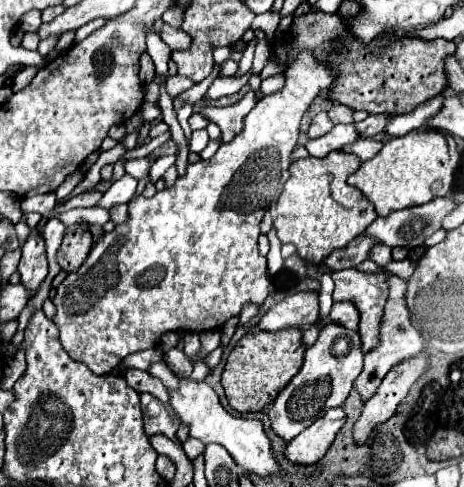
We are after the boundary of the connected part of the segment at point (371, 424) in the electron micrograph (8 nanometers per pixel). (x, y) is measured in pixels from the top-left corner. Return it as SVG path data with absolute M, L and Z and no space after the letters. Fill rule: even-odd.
M424 352L422 356L396 364L386 374L380 388L364 404L364 410L358 418L358 422L354 424L352 434L354 434L356 444L364 444L376 426L384 424L388 418L394 416L402 398L408 394L410 386L426 372L426 368L428 368L428 354Z

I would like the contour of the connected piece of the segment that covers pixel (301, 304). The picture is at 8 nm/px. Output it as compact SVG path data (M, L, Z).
M298 292L284 298L274 308L270 308L260 320L258 328L266 332L276 332L282 328L308 328L318 318L318 294Z

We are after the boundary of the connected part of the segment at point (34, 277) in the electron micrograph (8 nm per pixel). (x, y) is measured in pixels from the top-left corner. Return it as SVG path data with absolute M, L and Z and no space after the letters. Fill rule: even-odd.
M32 228L32 234L22 248L22 260L18 264L18 274L20 274L20 284L28 290L28 298L34 298L34 294L40 290L48 274L44 238L36 228Z

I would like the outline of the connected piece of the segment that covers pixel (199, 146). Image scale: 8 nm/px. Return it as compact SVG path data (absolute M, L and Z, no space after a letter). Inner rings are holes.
M206 129L193 131L189 151L199 154L207 146L209 140L210 138Z

